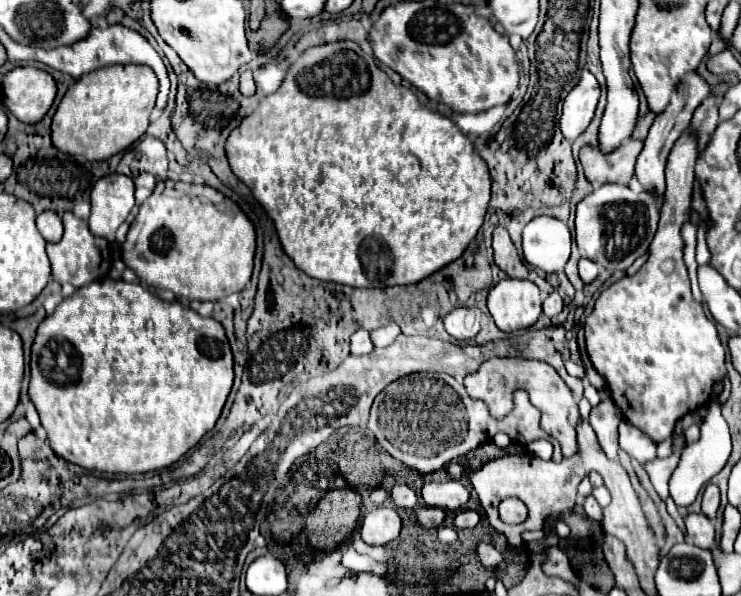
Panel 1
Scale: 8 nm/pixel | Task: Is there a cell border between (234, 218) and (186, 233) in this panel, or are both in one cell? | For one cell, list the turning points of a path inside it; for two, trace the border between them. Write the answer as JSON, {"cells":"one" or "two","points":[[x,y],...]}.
{"cells":"one","points":[[211,233]]}

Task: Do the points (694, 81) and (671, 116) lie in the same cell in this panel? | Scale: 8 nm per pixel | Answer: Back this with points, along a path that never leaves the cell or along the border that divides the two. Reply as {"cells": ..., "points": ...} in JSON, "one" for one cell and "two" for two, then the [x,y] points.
{"cells":"one","points":[[680,97]]}

